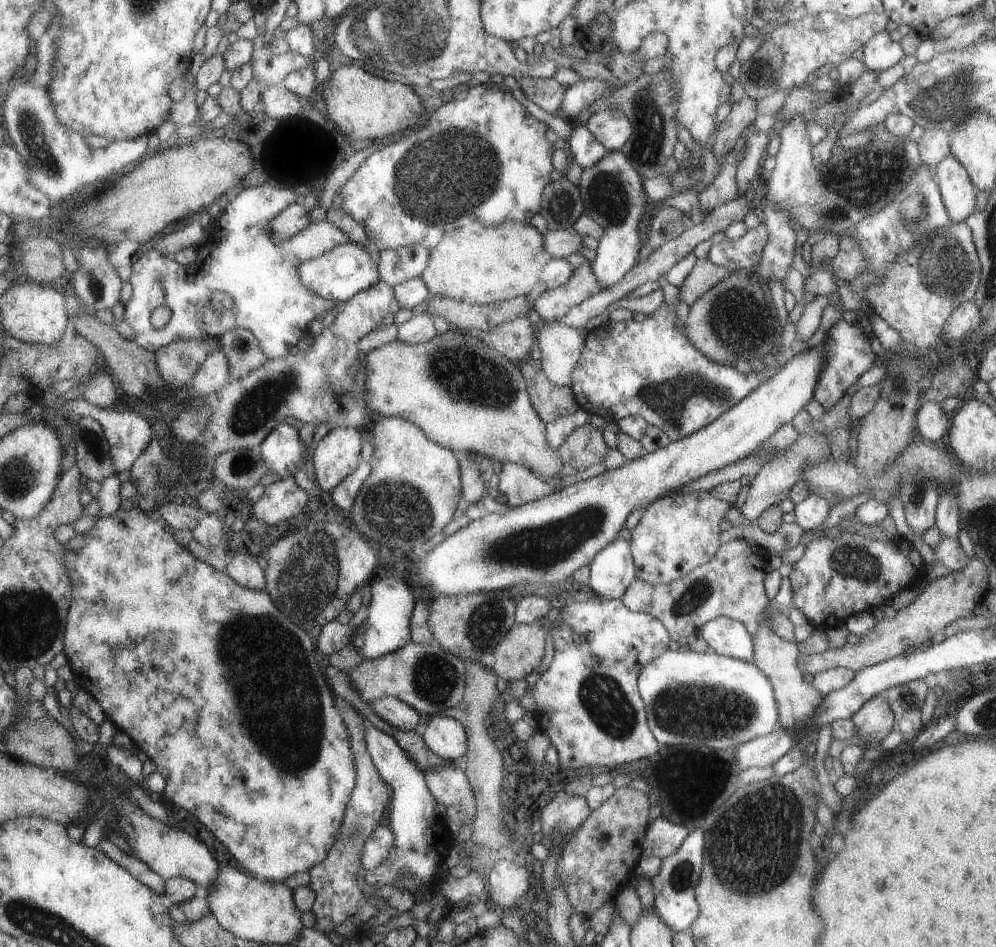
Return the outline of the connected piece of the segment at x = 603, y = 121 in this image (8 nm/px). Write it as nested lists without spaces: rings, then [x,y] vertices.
[[[605,108],[594,112],[584,124],[601,146],[608,151],[619,150],[631,136],[629,119],[620,110]]]

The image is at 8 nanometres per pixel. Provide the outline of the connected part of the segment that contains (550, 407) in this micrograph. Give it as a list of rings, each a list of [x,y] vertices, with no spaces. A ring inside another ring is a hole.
[[[526,358],[518,366],[521,374],[524,375],[533,410],[544,425],[557,417],[573,414],[578,409],[579,406],[571,394],[571,389],[551,384],[543,374],[538,360]]]

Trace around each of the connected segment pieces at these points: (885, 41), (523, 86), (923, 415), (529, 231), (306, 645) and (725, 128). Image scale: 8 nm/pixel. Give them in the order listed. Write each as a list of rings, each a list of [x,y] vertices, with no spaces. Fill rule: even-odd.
[[[884,30],[873,34],[862,46],[864,70],[884,71],[893,66],[902,56],[903,52],[897,41],[892,41]]]
[[[523,77],[517,80],[517,84],[528,102],[533,102],[551,115],[555,115],[558,110],[567,87],[557,83],[552,77]]]
[[[931,401],[921,402],[914,417],[914,431],[927,442],[938,444],[949,426],[950,416],[942,406]]]
[[[505,220],[500,225],[484,227],[473,222],[445,233],[443,240],[432,249],[430,265],[421,274],[431,295],[455,300],[469,300],[469,304],[491,304],[526,295],[540,280],[540,270],[550,259],[565,259],[581,246],[581,237],[571,229],[547,230],[541,234],[527,222]]]
[[[139,507],[126,511],[119,509],[113,516],[107,518],[101,516],[89,532],[82,534],[84,546],[79,550],[65,547],[65,568],[73,580],[73,602],[67,617],[63,653],[66,655],[67,664],[75,673],[76,680],[73,685],[94,695],[110,722],[121,731],[125,730],[156,765],[158,772],[166,780],[163,789],[166,802],[179,804],[181,808],[187,808],[188,812],[197,814],[202,822],[207,823],[207,828],[214,836],[232,853],[240,866],[251,875],[269,882],[286,882],[289,877],[321,864],[329,856],[329,850],[333,848],[337,836],[340,836],[343,816],[357,782],[356,759],[353,758],[350,732],[344,715],[339,714],[336,700],[333,698],[335,695],[333,688],[331,684],[327,684],[326,676],[323,676],[319,662],[315,658],[315,642],[277,606],[276,602],[273,602],[269,592],[241,586],[226,571],[219,572],[207,562],[195,558],[185,545],[179,544],[173,538],[174,528],[171,525],[151,520],[143,511]]]
[[[747,95],[732,103],[729,114],[714,128],[713,144],[711,152],[715,154],[717,164],[721,164],[723,154],[727,154],[741,137],[743,130],[755,118],[755,101]]]

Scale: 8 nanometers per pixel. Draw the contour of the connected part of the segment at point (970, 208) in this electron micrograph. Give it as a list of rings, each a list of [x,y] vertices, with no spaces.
[[[951,153],[947,154],[943,160],[939,160],[932,169],[932,179],[937,183],[937,190],[943,202],[943,208],[947,211],[947,216],[952,223],[963,222],[971,213],[975,211],[975,193],[973,184],[969,180],[965,169]]]

